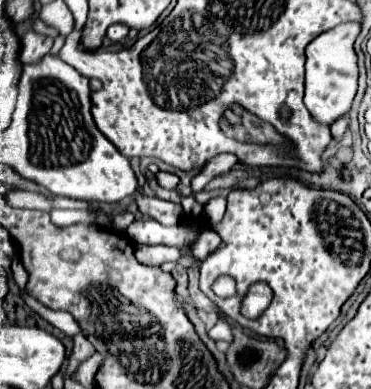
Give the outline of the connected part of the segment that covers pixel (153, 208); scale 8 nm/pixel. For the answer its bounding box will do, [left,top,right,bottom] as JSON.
[137,196,183,226]

